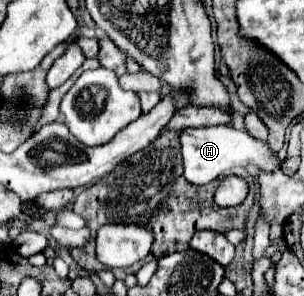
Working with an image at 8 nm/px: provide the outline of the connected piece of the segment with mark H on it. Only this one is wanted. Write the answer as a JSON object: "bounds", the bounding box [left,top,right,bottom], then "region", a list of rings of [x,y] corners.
{"bounds":[179,125,283,185],"region":[[[207,125],[207,127],[185,127],[179,131],[181,155],[185,179],[193,185],[205,185],[221,175],[231,173],[235,167],[259,167],[261,171],[277,171],[283,165],[283,159],[269,147],[267,141],[255,139],[247,131],[237,131],[231,125]]]}

